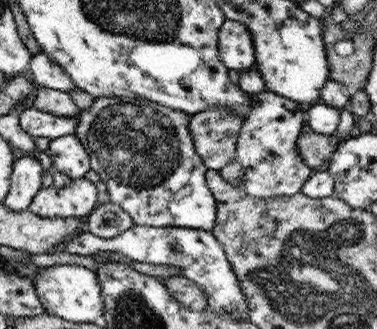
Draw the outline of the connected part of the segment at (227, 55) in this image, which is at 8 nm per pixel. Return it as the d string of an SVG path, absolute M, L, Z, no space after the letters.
M226 19L218 33L218 51L228 70L242 73L255 68L253 38L245 24Z

